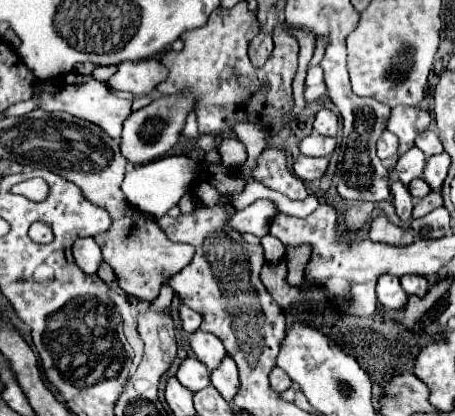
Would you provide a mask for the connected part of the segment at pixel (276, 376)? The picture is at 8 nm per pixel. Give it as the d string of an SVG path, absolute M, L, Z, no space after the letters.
M275 367L273 371L271 371L271 375L269 375L269 381L271 381L271 389L275 391L275 393L283 393L283 391L287 391L289 387L291 387L291 379L289 379L289 375L285 373L285 371L281 371L279 367Z

